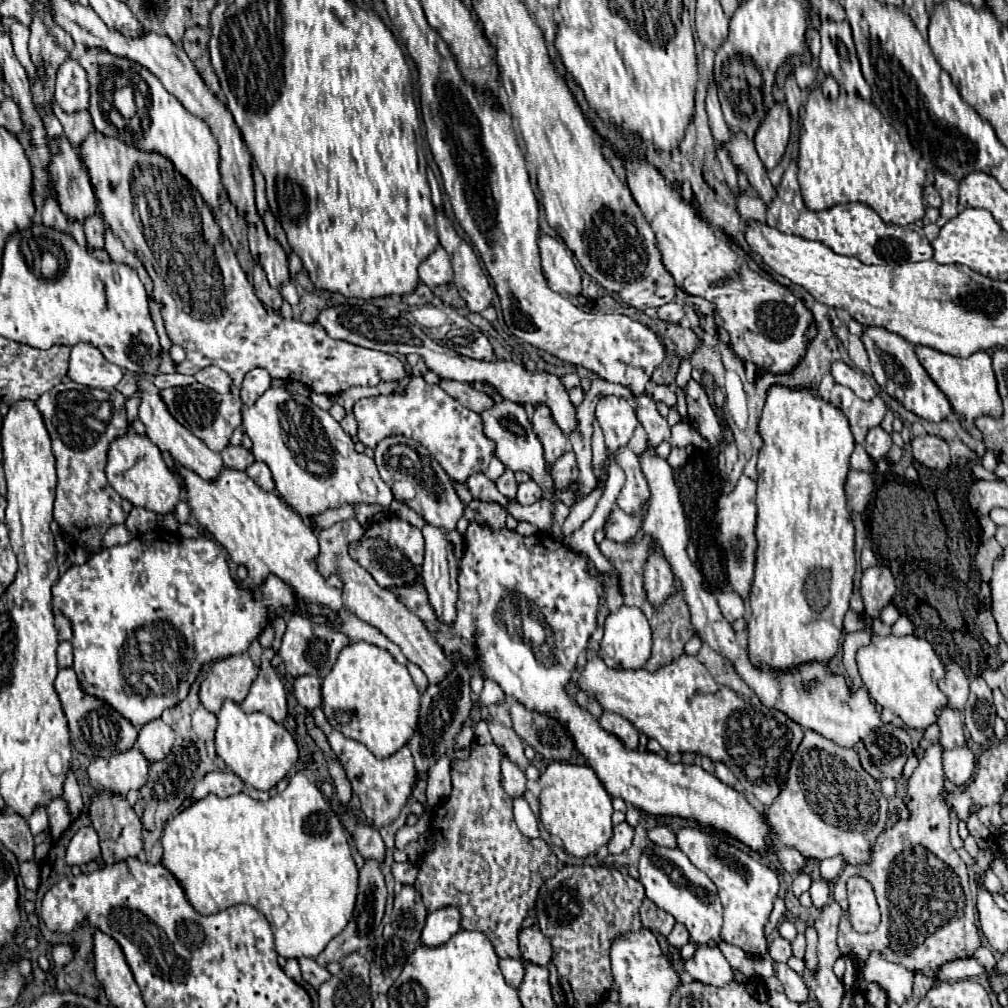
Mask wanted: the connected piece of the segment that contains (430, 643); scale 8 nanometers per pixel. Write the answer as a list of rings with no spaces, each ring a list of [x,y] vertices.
[[[356,519],[334,523],[330,529],[320,529],[318,531],[320,553],[316,557],[318,573],[322,573],[322,577],[330,577],[330,575],[338,573],[342,577],[342,583],[344,583],[342,603],[346,605],[346,609],[350,613],[354,613],[358,619],[362,619],[364,623],[376,627],[392,643],[396,643],[404,651],[404,655],[426,673],[426,677],[432,685],[442,681],[442,677],[446,677],[446,673],[450,673],[450,661],[444,655],[444,651],[438,647],[438,643],[430,637],[430,633],[426,631],[422,621],[414,613],[410,613],[406,609],[406,605],[402,605],[402,601],[392,591],[382,589],[370,577],[370,573],[366,573],[366,569],[362,569],[362,565],[358,565],[358,561],[354,561],[348,555],[348,543],[360,539],[362,535],[364,535],[364,529]]]

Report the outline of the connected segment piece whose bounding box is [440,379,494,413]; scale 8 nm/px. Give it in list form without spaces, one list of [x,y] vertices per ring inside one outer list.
[[[442,379],[440,381],[440,387],[452,395],[454,399],[458,399],[464,407],[476,411],[476,413],[482,413],[486,409],[490,409],[490,405],[494,405],[494,399],[490,395],[486,395],[484,391],[480,389],[474,389],[472,385],[466,385],[466,383],[458,383],[458,381],[446,381]]]

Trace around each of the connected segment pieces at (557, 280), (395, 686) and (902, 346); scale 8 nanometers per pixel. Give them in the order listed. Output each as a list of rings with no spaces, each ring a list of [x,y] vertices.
[[[542,235],[538,245],[550,289],[564,295],[580,295],[580,271],[574,265],[570,249],[550,235]]]
[[[358,641],[342,649],[336,665],[322,681],[322,697],[330,725],[346,737],[364,743],[378,759],[386,759],[404,747],[418,725],[420,693],[408,669],[372,643]]]
[[[866,327],[862,333],[862,341],[868,351],[872,375],[876,383],[882,387],[882,391],[898,399],[908,411],[916,413],[920,419],[926,419],[926,421],[942,421],[952,411],[946,395],[938,389],[938,385],[930,379],[930,375],[920,365],[914,353],[914,345],[910,341],[882,327]]]

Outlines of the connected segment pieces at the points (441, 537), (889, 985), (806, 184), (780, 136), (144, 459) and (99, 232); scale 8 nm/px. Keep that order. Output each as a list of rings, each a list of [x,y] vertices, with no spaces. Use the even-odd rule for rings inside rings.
[[[424,525],[422,527],[422,535],[426,539],[426,555],[424,555],[424,565],[422,565],[422,577],[424,577],[424,585],[428,591],[428,599],[430,605],[434,607],[436,615],[440,621],[450,623],[456,619],[456,597],[458,597],[458,569],[457,561],[454,555],[454,545],[450,545],[446,541],[446,531],[438,529],[434,525]]]
[[[872,953],[868,957],[864,967],[864,977],[870,982],[878,983],[888,993],[888,999],[894,1001],[896,1005],[902,1005],[906,997],[912,995],[914,975],[908,969],[886,961],[878,953]]]
[[[820,89],[810,91],[798,157],[798,183],[810,211],[860,201],[872,207],[886,223],[916,223],[924,217],[924,181],[926,161],[922,155],[900,139],[870,101],[858,97],[850,107],[846,93],[830,101]]]
[[[776,103],[768,111],[766,119],[762,121],[754,137],[758,157],[768,171],[780,163],[788,145],[788,137],[790,137],[790,113],[786,109],[786,103]]]
[[[126,433],[118,437],[108,451],[108,465],[106,465],[108,483],[112,489],[122,497],[128,499],[134,507],[150,509],[154,513],[172,513],[178,501],[182,499],[182,489],[178,479],[172,475],[172,471],[166,467],[160,449],[144,435]]]
[[[92,215],[84,221],[84,233],[86,233],[88,245],[92,245],[94,249],[104,249],[104,231],[106,231],[106,225],[102,217]]]

